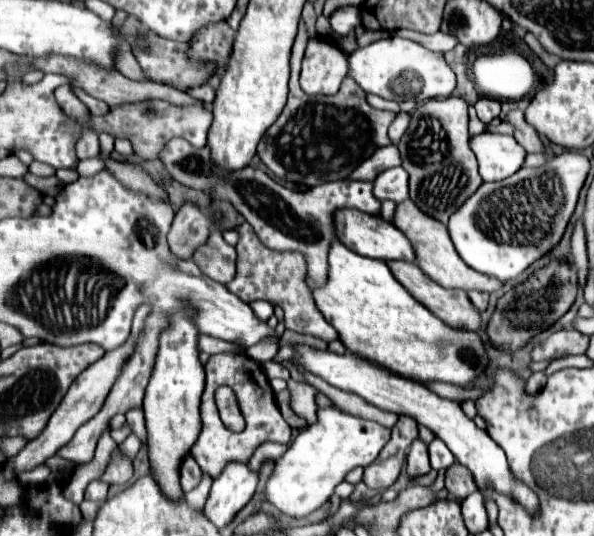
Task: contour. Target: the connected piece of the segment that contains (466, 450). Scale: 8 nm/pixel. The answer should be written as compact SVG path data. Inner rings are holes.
M306 345L294 347L294 349L300 353L298 359L292 359L294 365L298 365L298 363L304 365L310 373L320 375L330 385L334 385L334 387L338 387L342 391L356 393L362 399L366 399L368 403L372 403L372 405L376 405L376 407L380 407L384 411L404 413L404 415L414 417L420 425L424 425L430 431L434 431L436 437L440 437L448 445L448 449L452 451L452 455L456 457L458 463L466 465L474 473L476 483L478 483L480 489L494 487L496 491L502 491L502 493L514 497L516 501L520 501L520 505L524 505L530 513L536 513L538 497L534 495L534 491L530 487L526 487L524 483L520 483L510 473L504 451L490 439L490 435L486 431L478 429L474 425L474 421L464 415L464 411L460 409L460 405L456 401L442 399L436 393L428 391L420 383L414 383L414 381L408 381L408 379L402 379L402 377L394 377L394 375L386 373L384 369L372 367L366 359L362 359L362 357L358 357L354 353L336 355L336 353L330 353L326 349L320 351L320 349L306 347Z

